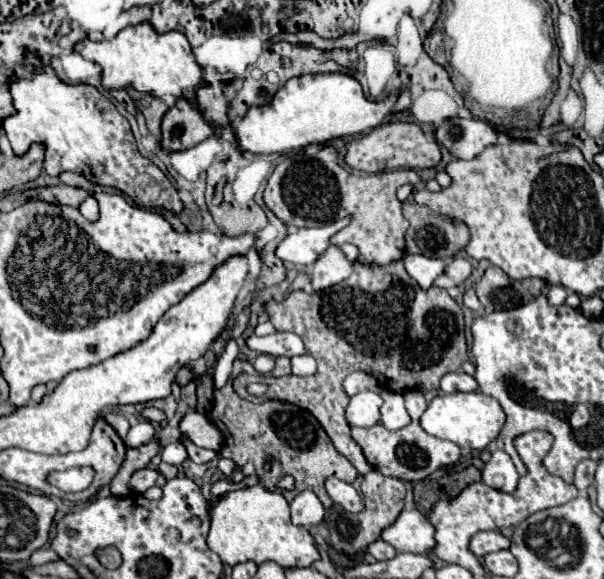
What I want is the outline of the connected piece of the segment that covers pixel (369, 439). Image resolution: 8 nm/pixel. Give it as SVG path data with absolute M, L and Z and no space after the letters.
M414 390L406 392L404 400L406 400L408 414L412 418L412 422L408 426L404 426L400 430L388 430L382 424L376 424L376 426L372 426L368 430L352 428L352 438L362 448L366 460L370 462L370 466L374 470L378 470L380 474L400 478L400 480L424 480L434 470L438 470L442 466L456 464L458 458L460 458L460 448L454 442L434 438L434 436L426 434L420 428L418 420L420 420L420 414L426 410L426 400L424 400L424 396L420 392L414 392Z

